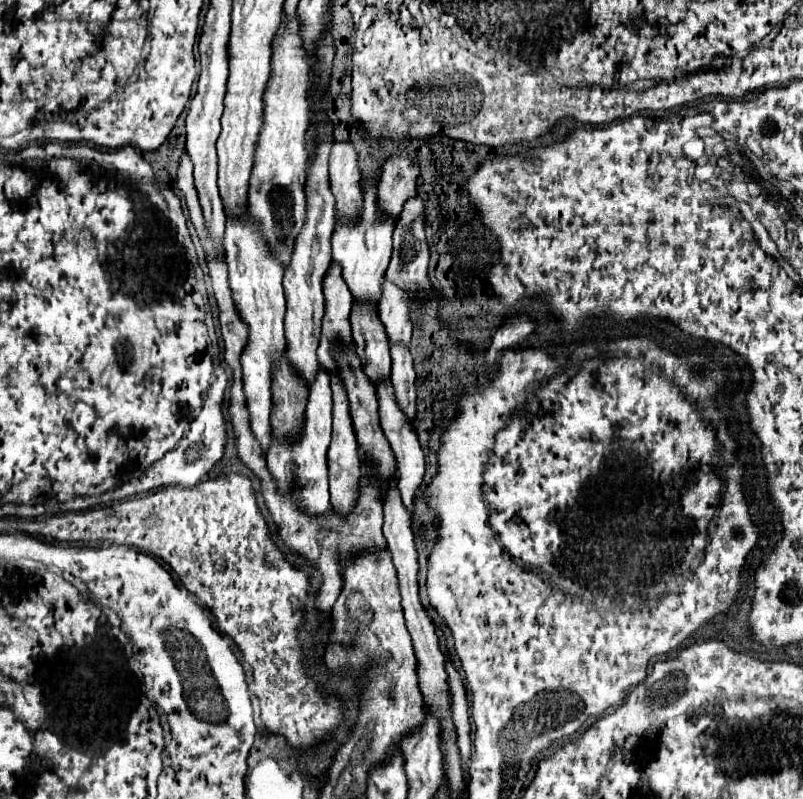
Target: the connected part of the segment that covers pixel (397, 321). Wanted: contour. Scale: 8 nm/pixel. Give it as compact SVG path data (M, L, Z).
M385 277L383 285L381 285L379 317L387 329L389 341L403 341L405 345L409 345L409 341L411 341L409 307L411 307L409 295Z

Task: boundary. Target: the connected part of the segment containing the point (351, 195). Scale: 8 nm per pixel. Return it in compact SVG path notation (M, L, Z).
M335 141L329 157L329 179L331 191L337 199L337 213L357 219L361 211L361 171L357 151L349 141Z

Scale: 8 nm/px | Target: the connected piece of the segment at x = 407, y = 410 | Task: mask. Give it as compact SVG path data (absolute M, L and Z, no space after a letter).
M389 343L391 351L391 383L395 387L395 397L403 409L403 413L409 417L409 421L415 419L415 371L413 371L413 359L409 349L403 343Z

